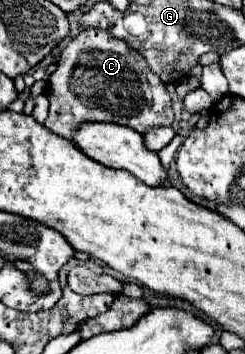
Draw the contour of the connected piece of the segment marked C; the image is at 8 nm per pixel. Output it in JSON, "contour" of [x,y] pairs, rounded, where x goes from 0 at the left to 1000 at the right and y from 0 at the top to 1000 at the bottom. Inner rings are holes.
{"contour":[[[384,82],[335,88],[253,144],[237,189],[196,223],[188,274],[204,285],[204,319],[180,353],[229,381],[269,387],[269,393],[302,387],[302,370],[335,347],[359,347],[359,342],[441,342],[441,347],[522,353],[555,364],[563,376],[588,376],[612,359],[694,359],[710,342],[686,251],[653,229],[653,218],[620,206],[596,167],[547,138],[522,138],[514,127],[498,127],[498,116],[482,116],[473,105],[449,105],[449,93],[416,93]]]}

